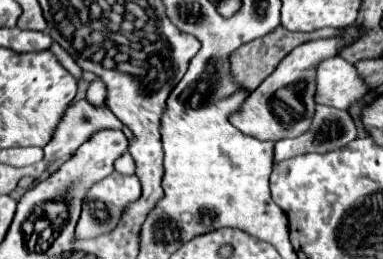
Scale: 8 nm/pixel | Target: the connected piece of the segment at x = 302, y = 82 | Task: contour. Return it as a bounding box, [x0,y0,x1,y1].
[232,25,366,141]

